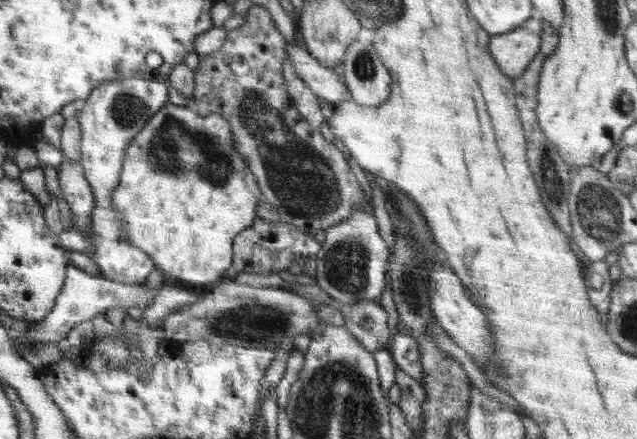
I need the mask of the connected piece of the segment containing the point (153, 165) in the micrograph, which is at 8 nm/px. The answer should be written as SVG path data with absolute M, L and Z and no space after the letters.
M167 103L159 112L155 113L154 117L149 119L140 134L133 138L133 141L127 146L122 164L121 179L117 188L111 192L111 199L113 199L113 209L117 211L117 215L121 219L125 241L129 245L139 247L143 253L147 253L155 263L155 269L163 271L171 283L180 281L181 283L187 283L187 285L198 286L225 280L226 271L232 267L232 247L235 235L253 224L255 216L257 216L257 204L264 201L264 196L255 181L253 173L245 166L239 153L235 152L235 141L233 141L229 123L224 121L223 117L220 117L217 113L212 113L209 116L199 116L197 109L194 107L179 107Z

